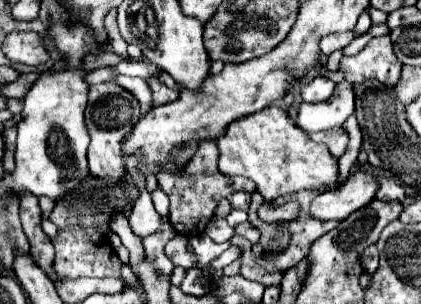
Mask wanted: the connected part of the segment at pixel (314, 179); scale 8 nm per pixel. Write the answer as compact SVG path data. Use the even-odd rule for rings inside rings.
M276 106L232 122L216 144L220 148L220 172L250 178L264 200L274 200L298 190L336 188L342 182L338 160L328 152L328 148L310 140L298 126L294 126L288 112Z

